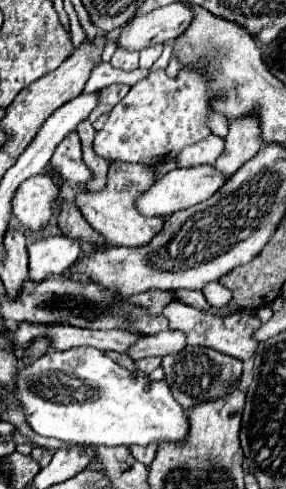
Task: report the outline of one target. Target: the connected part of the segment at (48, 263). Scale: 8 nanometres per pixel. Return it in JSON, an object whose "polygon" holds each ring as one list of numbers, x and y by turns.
{"polygon":[[67,235,47,237,27,245,29,251,29,279,41,281,49,273,63,273,81,255,81,243]]}

